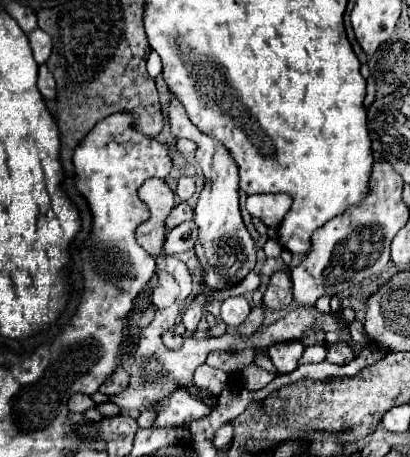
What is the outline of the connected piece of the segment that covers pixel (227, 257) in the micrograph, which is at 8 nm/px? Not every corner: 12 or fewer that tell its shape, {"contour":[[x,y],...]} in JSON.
{"contour":[[171,97],[171,133],[197,143],[205,185],[195,253],[211,289],[255,269],[239,169]]}

